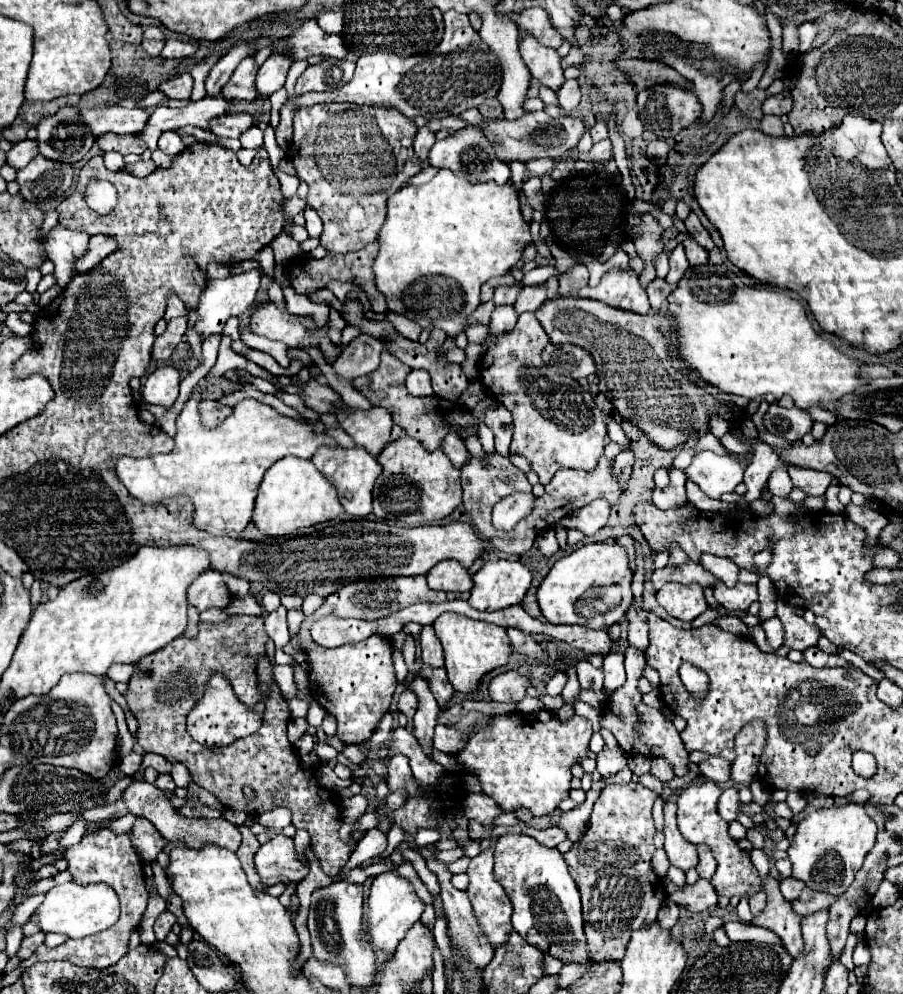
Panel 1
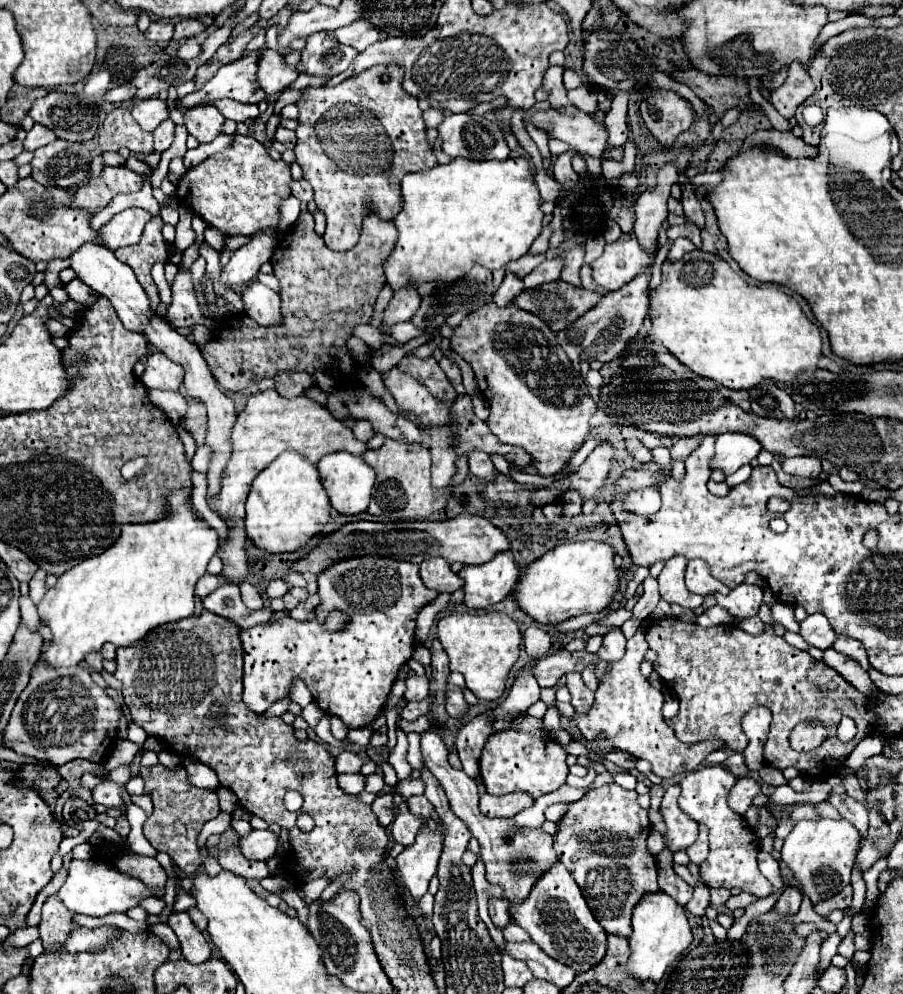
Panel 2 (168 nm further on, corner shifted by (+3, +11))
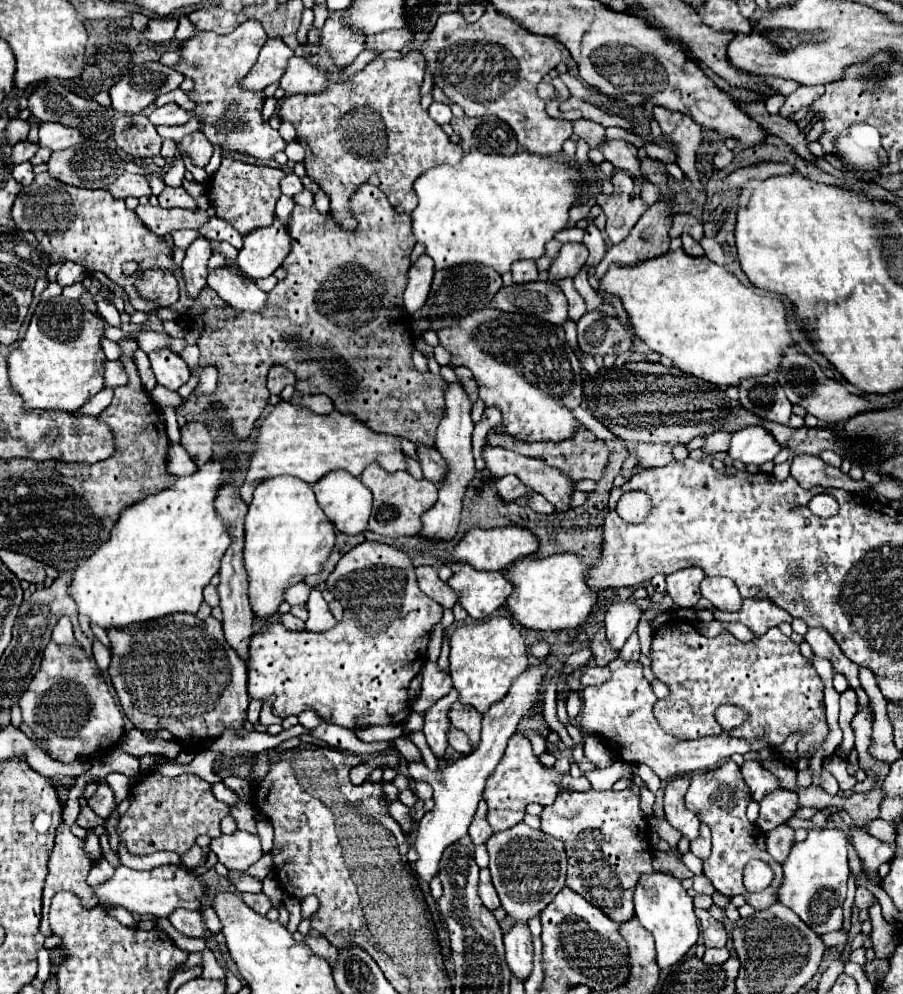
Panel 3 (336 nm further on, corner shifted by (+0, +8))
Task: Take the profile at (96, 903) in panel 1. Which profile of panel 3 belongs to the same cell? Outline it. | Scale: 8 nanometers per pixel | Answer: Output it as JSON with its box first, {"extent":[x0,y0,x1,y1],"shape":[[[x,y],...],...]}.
{"extent":[92,866,204,918],"shape":[[[118,866],[114,876],[92,888],[94,896],[98,896],[98,904],[102,908],[124,908],[130,914],[152,914],[154,918],[170,916],[176,908],[198,910],[200,898],[204,894],[204,884],[192,876],[188,870],[180,866],[160,866],[154,870],[132,870],[126,866]]]}

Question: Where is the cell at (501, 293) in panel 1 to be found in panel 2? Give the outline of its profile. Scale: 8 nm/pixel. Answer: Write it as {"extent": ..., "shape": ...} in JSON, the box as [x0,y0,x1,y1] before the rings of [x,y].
{"extent":[507,253,545,277],"shape":[[[525,253],[525,255],[519,257],[517,261],[511,261],[511,263],[507,265],[507,269],[511,269],[511,271],[513,271],[515,275],[519,275],[519,277],[525,277],[525,275],[529,275],[543,259],[545,259],[545,253],[541,253],[541,255]]]}

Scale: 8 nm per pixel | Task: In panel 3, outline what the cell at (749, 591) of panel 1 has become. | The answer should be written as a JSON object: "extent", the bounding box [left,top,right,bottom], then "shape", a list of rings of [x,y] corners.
{"extent":[714,598,792,636],"shape":[[[750,598],[742,600],[742,608],[738,612],[716,610],[714,616],[716,620],[722,622],[740,622],[748,626],[756,636],[762,636],[766,628],[778,626],[782,622],[792,622],[792,616],[786,610],[778,608],[772,600],[750,600]]]}

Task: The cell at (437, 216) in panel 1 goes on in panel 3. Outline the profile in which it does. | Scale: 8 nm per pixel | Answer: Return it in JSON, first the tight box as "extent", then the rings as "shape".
{"extent":[410,150,580,274],"shape":[[[470,150],[458,164],[436,166],[418,176],[414,182],[418,206],[410,214],[412,232],[416,242],[424,244],[424,254],[434,260],[434,270],[454,268],[454,264],[486,264],[504,274],[516,260],[538,260],[544,254],[544,244],[566,228],[568,210],[576,202],[580,182],[580,170],[570,166],[570,158],[566,156],[542,158],[530,152],[502,156]]]}

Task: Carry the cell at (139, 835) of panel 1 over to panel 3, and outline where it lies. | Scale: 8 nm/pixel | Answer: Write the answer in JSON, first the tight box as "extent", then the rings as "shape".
{"extent":[120,772,228,856],"shape":[[[158,772],[146,774],[130,788],[130,808],[120,816],[120,832],[126,848],[132,854],[144,856],[160,850],[186,854],[200,834],[212,838],[220,836],[220,820],[228,816],[228,806],[218,802],[210,790],[210,784],[196,774],[180,774],[166,778]]]}

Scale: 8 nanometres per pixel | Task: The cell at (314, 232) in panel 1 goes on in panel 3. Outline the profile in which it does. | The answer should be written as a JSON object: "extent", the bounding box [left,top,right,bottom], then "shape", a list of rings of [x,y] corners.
{"extent":[282,174,304,196],"shape":[[[288,174],[284,180],[282,180],[282,194],[288,194],[288,196],[296,196],[304,190],[300,178],[296,174]]]}

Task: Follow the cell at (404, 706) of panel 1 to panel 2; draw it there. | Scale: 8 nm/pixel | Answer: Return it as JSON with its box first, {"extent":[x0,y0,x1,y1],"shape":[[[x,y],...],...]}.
{"extent":[405,677,429,701],"shape":[[[409,677],[407,679],[407,691],[405,691],[405,699],[407,701],[423,701],[429,695],[429,679],[423,677]]]}

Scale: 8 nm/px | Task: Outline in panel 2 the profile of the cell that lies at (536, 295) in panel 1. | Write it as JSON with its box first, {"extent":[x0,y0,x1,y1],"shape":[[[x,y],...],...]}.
{"extent":[523,257,565,289],"shape":[[[559,257],[549,259],[549,261],[543,261],[539,267],[535,267],[535,269],[523,279],[525,289],[533,289],[535,285],[543,285],[543,283],[551,283],[551,281],[559,279],[563,267],[565,267],[565,263],[563,263]]]}

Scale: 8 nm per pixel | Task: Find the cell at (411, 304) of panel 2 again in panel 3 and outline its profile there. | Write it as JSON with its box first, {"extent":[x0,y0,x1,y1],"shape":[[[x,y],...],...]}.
{"extent":[402,254,434,314],"shape":[[[422,254],[408,272],[408,286],[406,286],[404,298],[402,298],[408,314],[414,314],[416,310],[420,310],[424,306],[426,296],[430,292],[432,276],[434,276],[434,262],[426,254]]]}

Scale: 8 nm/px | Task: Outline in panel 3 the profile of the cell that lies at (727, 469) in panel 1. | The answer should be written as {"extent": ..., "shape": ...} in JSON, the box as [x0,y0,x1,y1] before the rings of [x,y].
{"extent":[728,426,782,466],"shape":[[[750,426],[750,428],[742,428],[732,434],[728,456],[732,460],[742,462],[744,466],[748,466],[748,464],[762,466],[764,462],[774,460],[774,456],[780,450],[782,450],[782,446],[776,444],[776,440],[770,436],[770,432],[766,432],[760,426]]]}

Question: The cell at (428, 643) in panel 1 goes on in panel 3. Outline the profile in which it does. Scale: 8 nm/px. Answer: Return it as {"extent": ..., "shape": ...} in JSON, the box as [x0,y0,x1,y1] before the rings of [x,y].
{"extent":[424,688,458,770],"shape":[[[452,688],[452,692],[442,696],[442,700],[438,700],[432,708],[428,708],[424,712],[424,716],[426,716],[426,724],[424,724],[426,742],[430,744],[432,752],[440,758],[440,770],[446,766],[442,762],[442,756],[446,752],[446,746],[448,746],[448,728],[450,728],[448,712],[456,700],[458,700],[458,690]]]}

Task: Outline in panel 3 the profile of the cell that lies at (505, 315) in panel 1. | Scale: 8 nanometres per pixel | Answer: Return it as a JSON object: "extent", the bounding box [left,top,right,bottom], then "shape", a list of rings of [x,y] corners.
{"extent":[512,260,538,284],"shape":[[[522,260],[518,264],[512,264],[512,280],[514,284],[524,284],[524,282],[536,282],[538,280],[538,270],[534,266],[534,260]]]}

